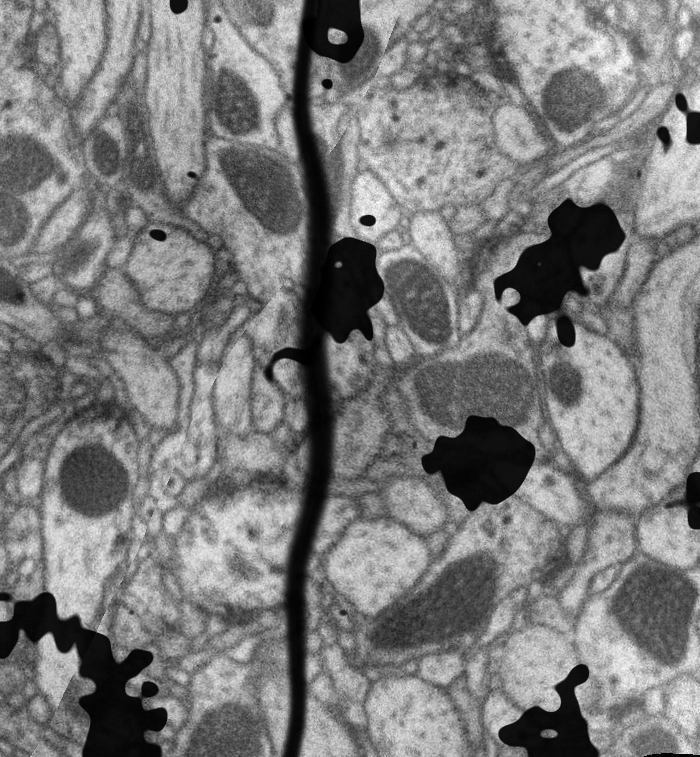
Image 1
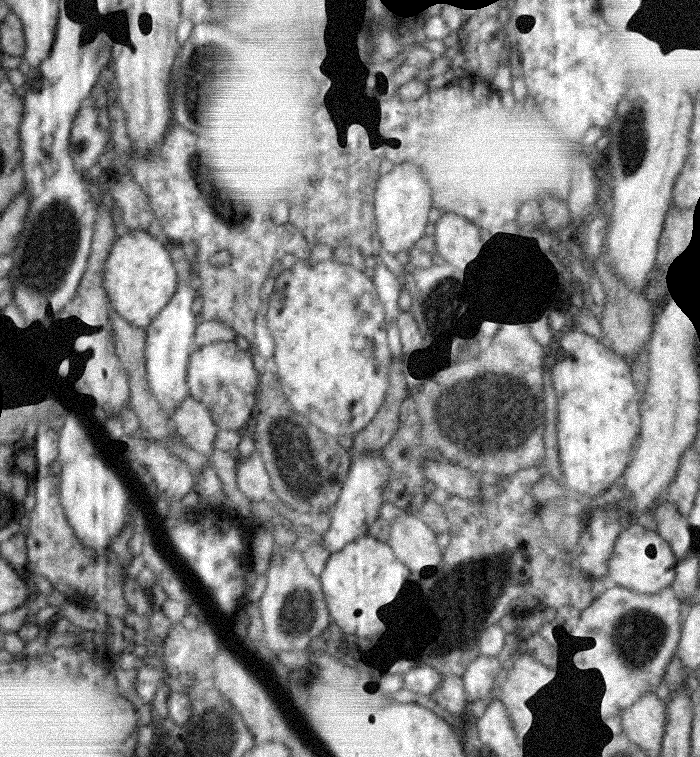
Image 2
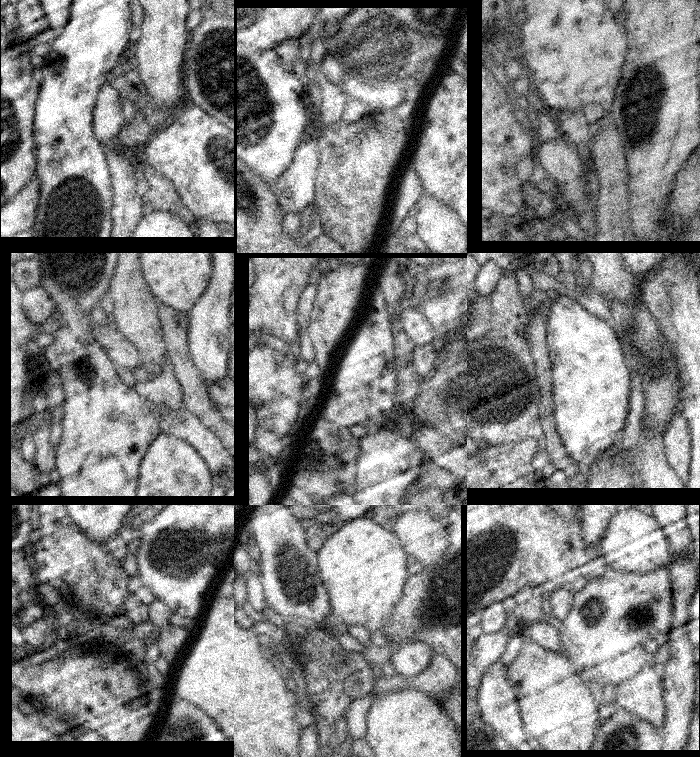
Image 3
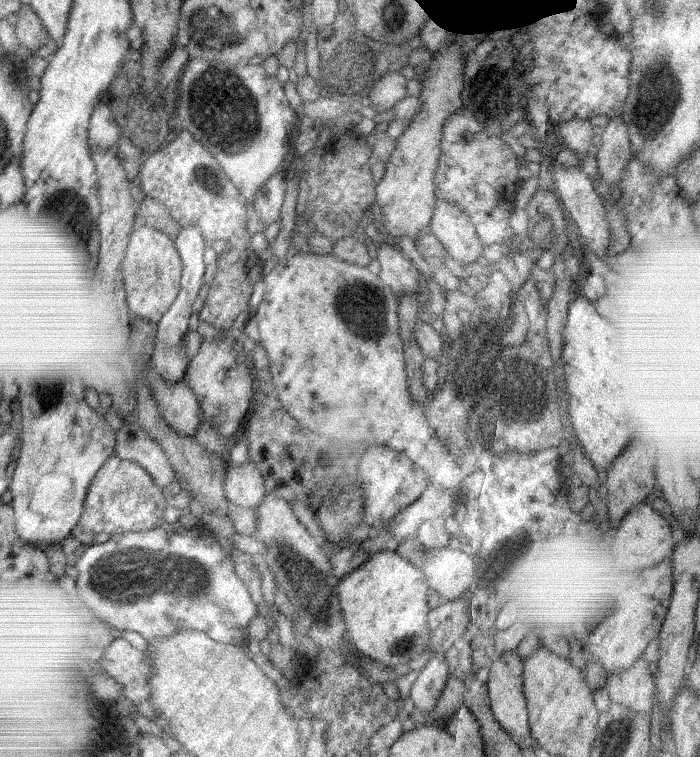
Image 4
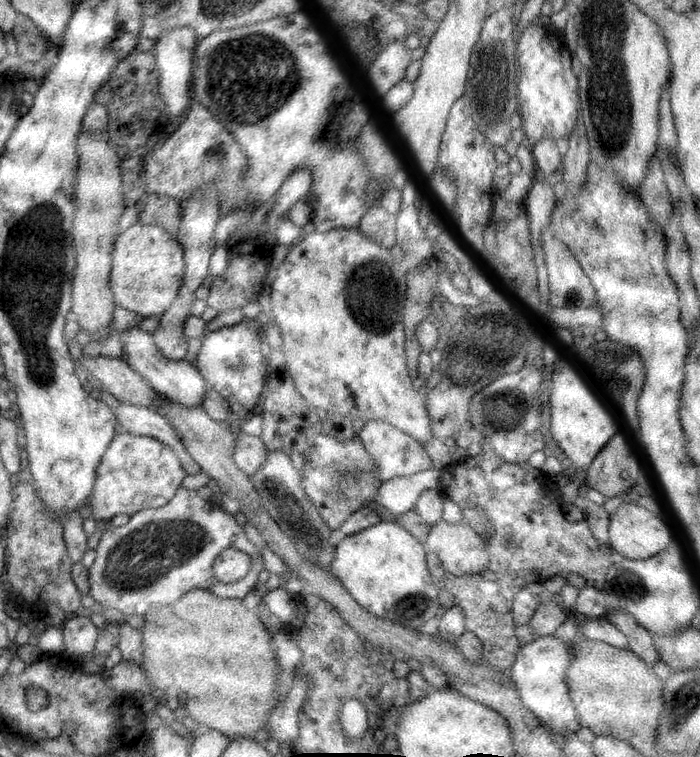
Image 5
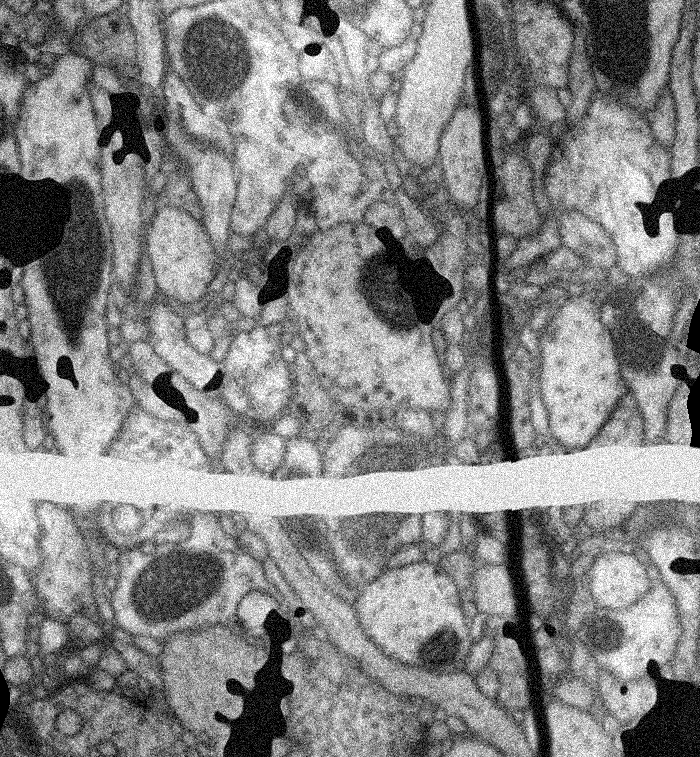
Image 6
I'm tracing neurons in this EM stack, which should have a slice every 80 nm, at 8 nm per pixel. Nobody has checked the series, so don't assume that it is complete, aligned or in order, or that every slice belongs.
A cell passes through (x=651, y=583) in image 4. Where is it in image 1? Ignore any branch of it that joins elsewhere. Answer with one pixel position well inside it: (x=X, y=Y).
(x=637, y=633)

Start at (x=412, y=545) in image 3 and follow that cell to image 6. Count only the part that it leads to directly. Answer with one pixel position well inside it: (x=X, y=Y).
(x=499, y=593)

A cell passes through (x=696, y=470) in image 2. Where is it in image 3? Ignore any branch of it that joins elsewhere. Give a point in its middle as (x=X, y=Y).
(x=677, y=438)

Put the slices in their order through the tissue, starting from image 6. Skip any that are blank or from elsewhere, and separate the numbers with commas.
6, 5, 4, 3, 2, 1

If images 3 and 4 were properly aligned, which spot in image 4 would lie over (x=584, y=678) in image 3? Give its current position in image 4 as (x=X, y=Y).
(x=582, y=679)

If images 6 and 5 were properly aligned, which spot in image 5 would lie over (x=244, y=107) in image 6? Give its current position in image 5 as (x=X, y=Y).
(x=276, y=125)

